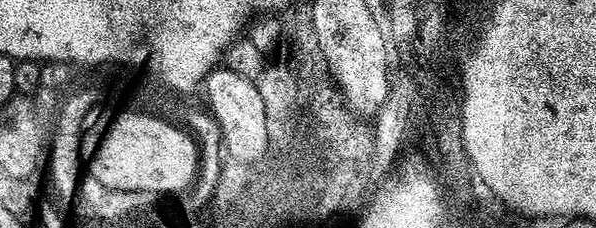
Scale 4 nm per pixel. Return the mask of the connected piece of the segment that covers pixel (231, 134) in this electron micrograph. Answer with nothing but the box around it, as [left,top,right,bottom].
[204,68,268,161]

